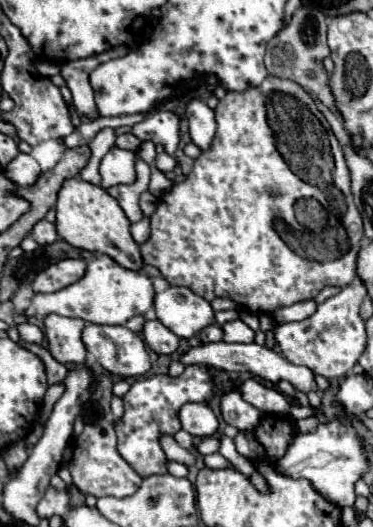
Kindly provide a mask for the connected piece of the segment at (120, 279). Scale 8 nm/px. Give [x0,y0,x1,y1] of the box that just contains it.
[25,254,153,324]

